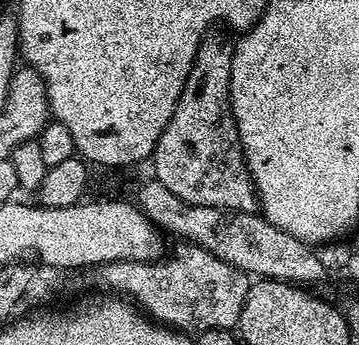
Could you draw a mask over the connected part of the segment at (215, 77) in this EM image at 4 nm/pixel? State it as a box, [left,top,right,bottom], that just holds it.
[151,30,258,212]

